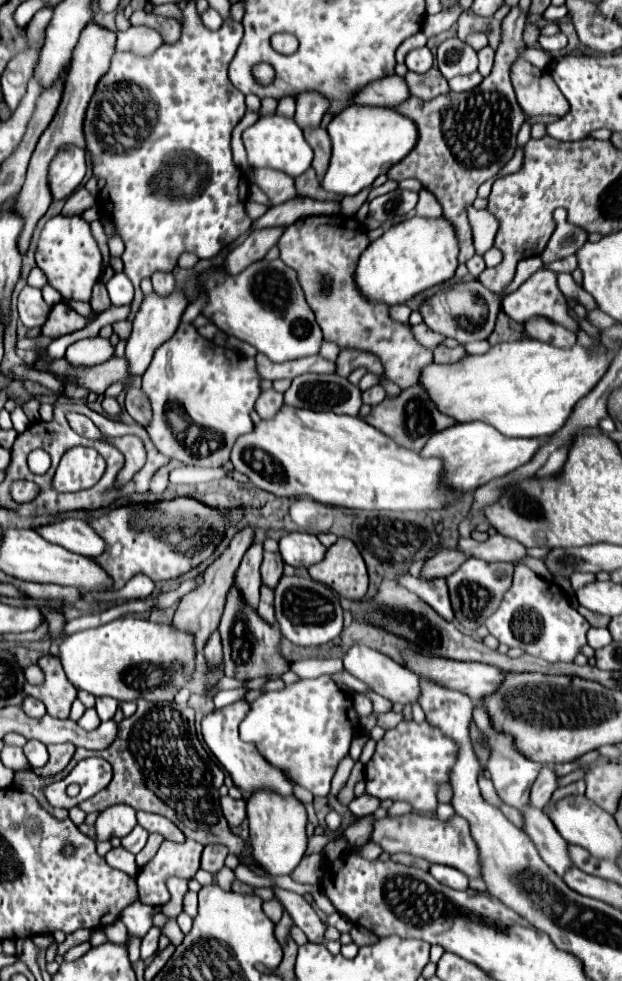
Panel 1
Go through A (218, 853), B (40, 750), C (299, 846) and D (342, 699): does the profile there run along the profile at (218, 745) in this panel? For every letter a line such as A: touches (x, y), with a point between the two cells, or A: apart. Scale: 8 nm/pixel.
A: apart
B: apart
C: touches (273, 791)
D: touches (254, 743)

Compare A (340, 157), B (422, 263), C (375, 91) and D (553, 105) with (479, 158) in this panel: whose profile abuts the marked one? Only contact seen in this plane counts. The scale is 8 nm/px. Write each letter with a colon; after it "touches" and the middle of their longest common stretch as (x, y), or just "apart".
A: touches (417, 138)
B: touches (455, 235)
C: touches (403, 102)
D: touches (513, 88)

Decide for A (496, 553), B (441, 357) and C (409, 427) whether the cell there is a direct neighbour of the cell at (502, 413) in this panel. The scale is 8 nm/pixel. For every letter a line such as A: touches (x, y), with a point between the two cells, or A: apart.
A: apart
B: touches (449, 363)
C: touches (435, 404)

